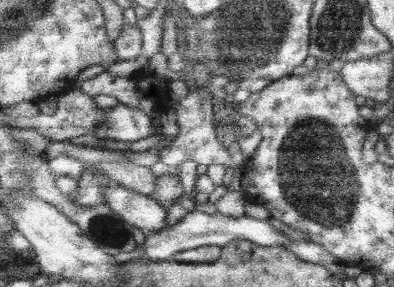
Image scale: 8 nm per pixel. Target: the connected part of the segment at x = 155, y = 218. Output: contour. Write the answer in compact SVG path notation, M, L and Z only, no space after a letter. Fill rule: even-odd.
M109 181L103 190L103 197L105 205L131 227L137 227L144 233L159 232L165 227L167 209L161 209L159 203L149 196Z

